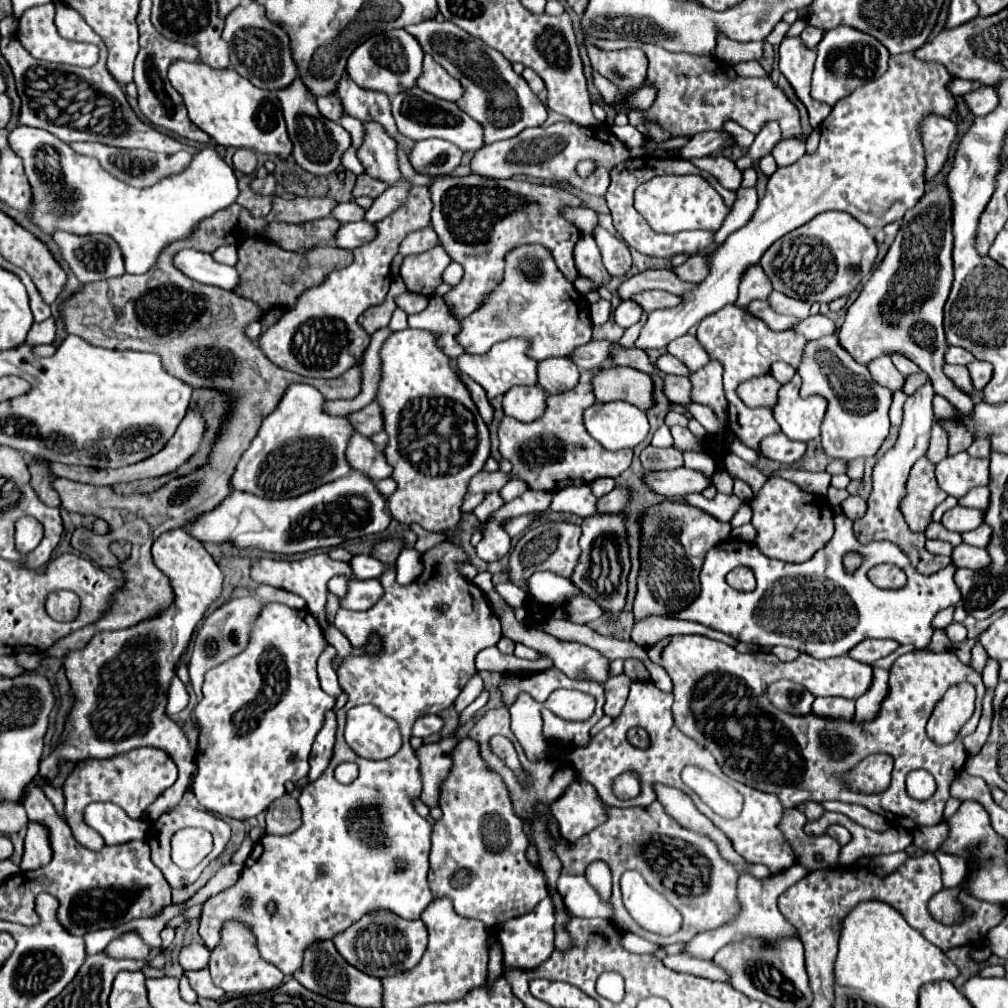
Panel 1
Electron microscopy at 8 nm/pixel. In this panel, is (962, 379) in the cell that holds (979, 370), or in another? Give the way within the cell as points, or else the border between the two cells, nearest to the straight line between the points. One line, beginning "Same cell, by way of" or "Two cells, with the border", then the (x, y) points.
Two cells, with the border (966, 366), (968, 368), (972, 380), (973, 390), (978, 394)

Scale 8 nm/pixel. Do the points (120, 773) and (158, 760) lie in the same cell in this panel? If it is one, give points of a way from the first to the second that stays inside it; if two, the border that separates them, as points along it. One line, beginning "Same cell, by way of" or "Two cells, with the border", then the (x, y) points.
Same cell, by way of (139, 774)

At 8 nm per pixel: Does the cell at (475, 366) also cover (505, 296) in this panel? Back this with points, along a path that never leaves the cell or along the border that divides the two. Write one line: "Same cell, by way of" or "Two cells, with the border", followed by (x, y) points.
Two cells, with the border (465, 352), (470, 355), (482, 356), (488, 353), (496, 343), (507, 341), (509, 338), (524, 338), (529, 343)

